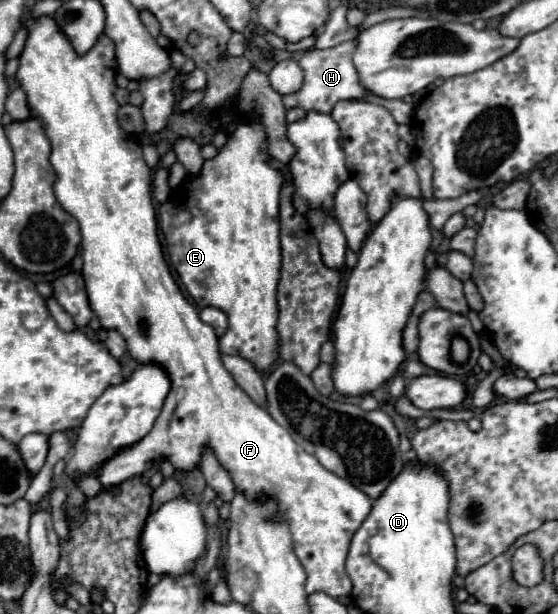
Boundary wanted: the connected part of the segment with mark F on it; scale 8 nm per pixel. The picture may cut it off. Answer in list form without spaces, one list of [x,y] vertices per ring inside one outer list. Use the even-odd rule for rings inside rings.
[[[26,16],[22,26],[28,30],[28,38],[22,54],[18,56],[20,64],[16,78],[20,82],[20,88],[28,96],[30,116],[46,126],[44,132],[52,144],[50,162],[58,174],[58,180],[54,184],[56,198],[62,208],[80,224],[80,254],[84,260],[82,276],[90,308],[104,328],[118,330],[122,334],[128,344],[130,356],[138,364],[162,364],[162,368],[170,372],[172,382],[162,414],[156,418],[154,428],[136,446],[126,448],[118,452],[112,460],[108,460],[98,470],[96,478],[104,486],[118,486],[122,484],[122,480],[130,480],[130,476],[140,476],[150,468],[152,462],[170,458],[170,440],[172,466],[176,470],[198,468],[202,452],[210,448],[214,456],[218,456],[222,468],[230,472],[230,478],[234,480],[238,492],[242,492],[248,500],[276,500],[274,520],[284,520],[292,532],[294,552],[308,576],[306,592],[326,592],[332,598],[348,596],[352,592],[352,582],[344,570],[344,562],[354,532],[370,514],[372,500],[364,492],[354,488],[348,480],[342,480],[334,472],[322,468],[316,456],[310,456],[304,448],[300,448],[292,440],[290,432],[286,432],[286,428],[282,428],[264,408],[254,404],[250,396],[246,396],[246,392],[238,388],[238,384],[234,384],[234,378],[230,376],[230,372],[226,372],[222,364],[222,352],[214,328],[200,320],[198,310],[184,298],[178,284],[174,282],[158,238],[156,210],[152,204],[152,172],[142,158],[142,148],[138,140],[134,142],[134,138],[126,134],[118,124],[120,106],[114,98],[118,64],[114,60],[114,42],[102,34],[84,56],[78,56],[70,40],[64,36],[58,24],[54,24],[52,16]],[[174,408],[178,410],[176,428],[172,428],[170,436],[170,418],[174,414]]]

